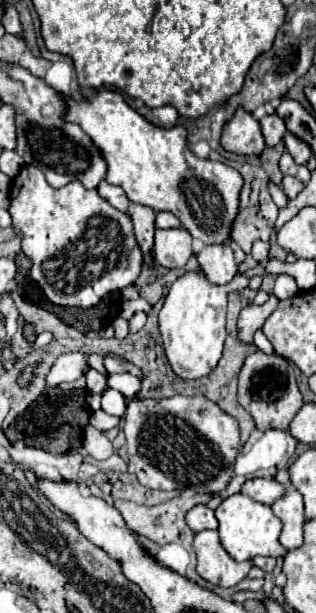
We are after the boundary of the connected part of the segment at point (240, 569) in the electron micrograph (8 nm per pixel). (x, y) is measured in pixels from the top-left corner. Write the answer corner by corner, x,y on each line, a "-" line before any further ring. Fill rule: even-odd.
202,530
194,536
194,552
198,556
198,574
214,586
236,586
252,568
252,562
236,562
222,548
218,530

